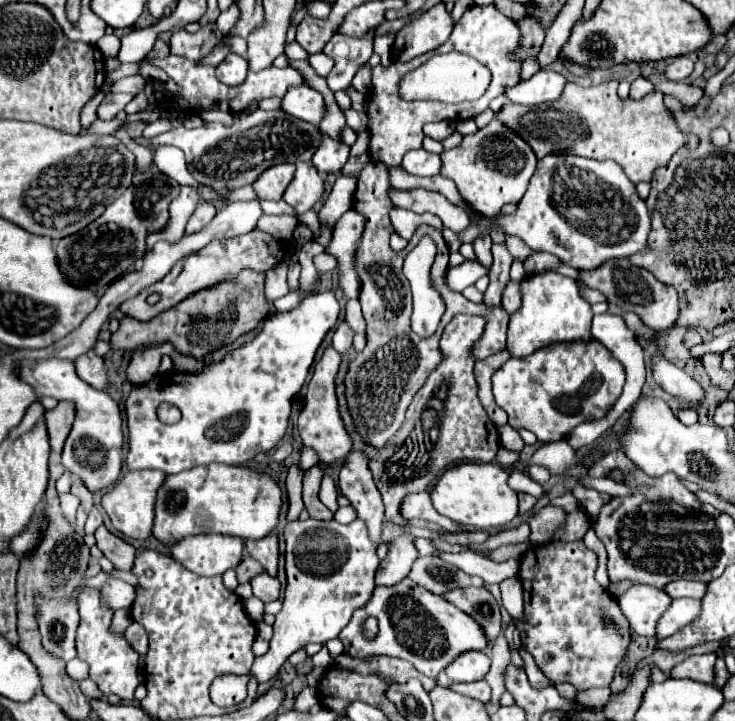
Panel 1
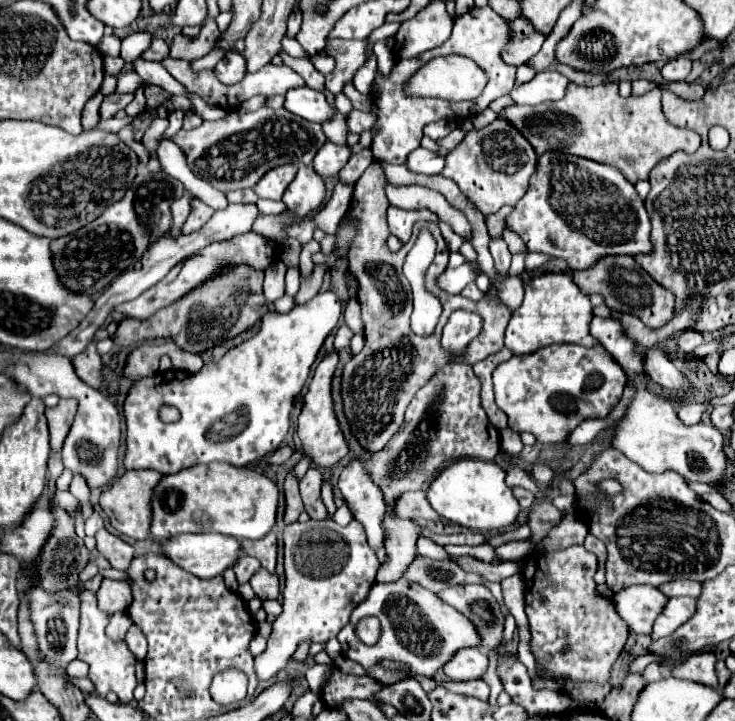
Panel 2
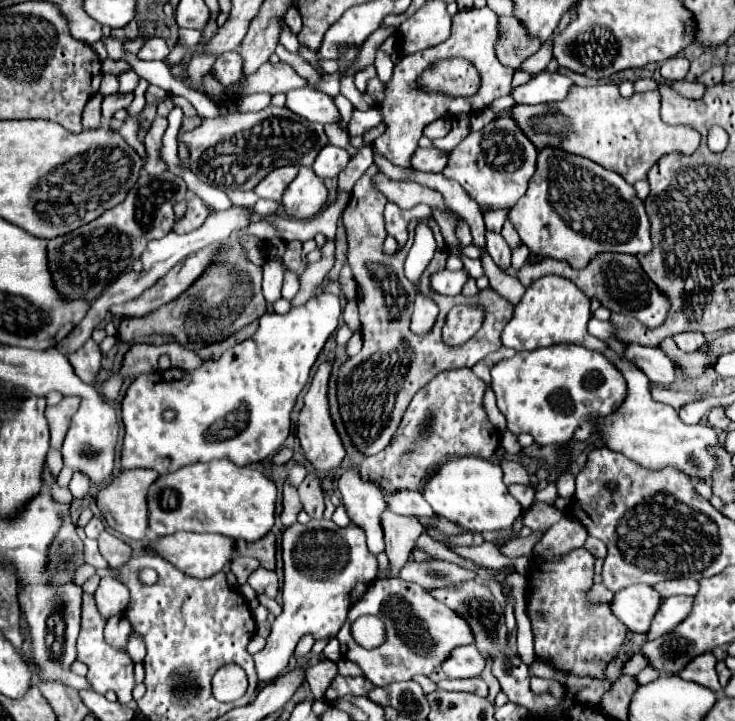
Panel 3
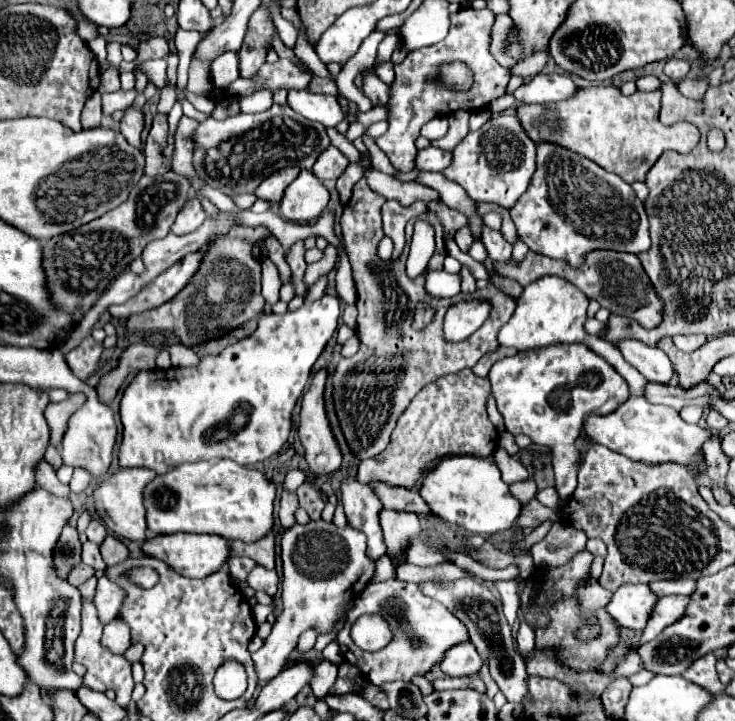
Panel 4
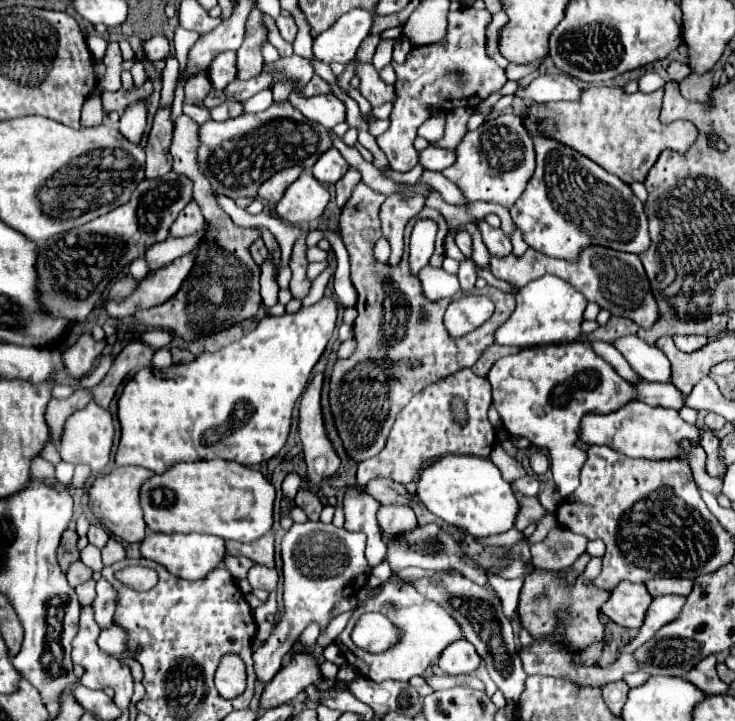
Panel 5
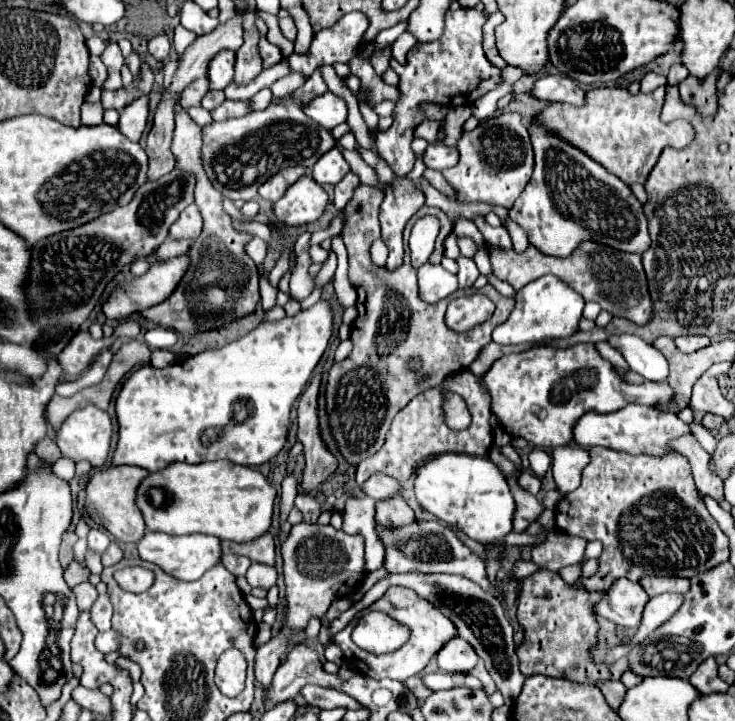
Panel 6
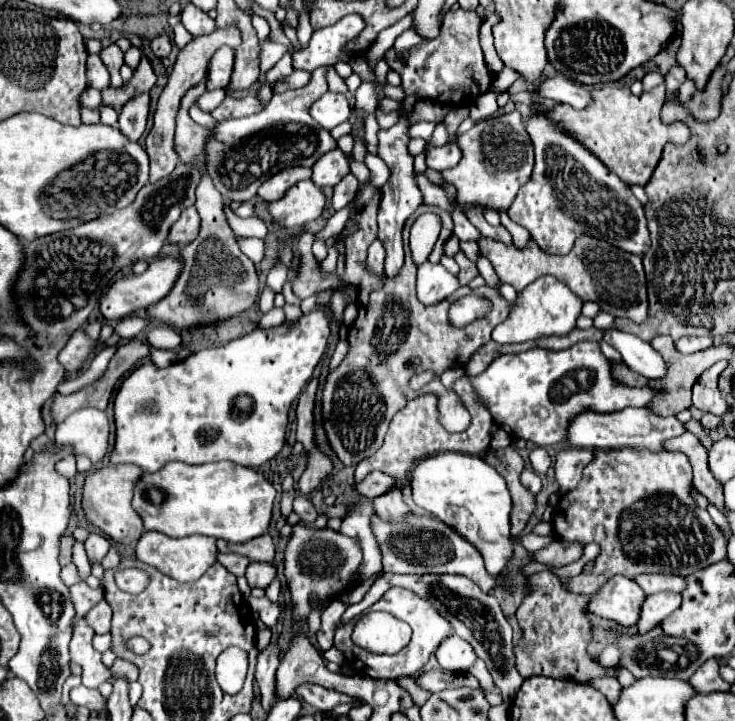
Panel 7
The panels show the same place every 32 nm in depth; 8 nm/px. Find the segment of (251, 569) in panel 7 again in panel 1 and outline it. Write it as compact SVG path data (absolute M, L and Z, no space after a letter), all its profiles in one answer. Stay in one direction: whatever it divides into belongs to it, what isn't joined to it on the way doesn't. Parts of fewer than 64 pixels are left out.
M262 572L260 576L252 578L252 592L256 598L260 598L262 602L272 602L280 598L280 582L272 576L268 576L266 572Z

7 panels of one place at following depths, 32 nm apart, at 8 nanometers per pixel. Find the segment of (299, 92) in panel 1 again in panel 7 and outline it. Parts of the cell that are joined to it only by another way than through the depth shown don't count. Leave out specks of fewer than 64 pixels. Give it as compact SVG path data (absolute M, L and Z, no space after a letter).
M326 92L322 98L318 98L308 114L326 130L332 130L334 126L342 124L348 120L350 116L350 106L348 100L342 94L334 94L334 92Z

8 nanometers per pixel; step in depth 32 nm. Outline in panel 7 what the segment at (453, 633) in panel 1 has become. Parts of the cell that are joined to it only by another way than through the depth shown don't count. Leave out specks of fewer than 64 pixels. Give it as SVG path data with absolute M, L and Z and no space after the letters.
M390 588L376 604L372 604L368 610L382 610L382 612L388 612L392 614L394 618L410 624L412 628L412 640L408 642L408 646L404 646L400 652L396 652L394 656L380 656L380 654L372 654L372 652L354 652L354 642L350 638L350 632L354 628L354 622L346 624L344 628L338 628L336 630L336 636L334 636L334 646L338 650L344 652L346 660L352 662L352 668L354 672L360 672L364 676L370 676L370 678L376 678L376 680L382 680L382 678L392 678L392 680L398 680L398 678L404 678L404 676L416 676L424 664L428 662L428 658L432 656L432 652L442 644L442 640L446 640L448 636L452 636L452 626L448 624L448 620L444 620L442 614L438 614L436 608L432 608L432 604L428 604L428 600L416 596L412 590L406 590L406 588Z

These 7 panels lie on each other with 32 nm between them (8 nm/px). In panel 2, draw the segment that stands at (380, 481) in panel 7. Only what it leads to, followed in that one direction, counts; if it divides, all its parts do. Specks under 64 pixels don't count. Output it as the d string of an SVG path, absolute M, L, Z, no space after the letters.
M406 492L404 496L400 496L400 502L396 502L396 514L400 518L410 518L410 520L418 520L418 518L426 518L426 520L434 520L434 522L442 522L448 524L446 518L436 516L434 508L430 506L426 492Z

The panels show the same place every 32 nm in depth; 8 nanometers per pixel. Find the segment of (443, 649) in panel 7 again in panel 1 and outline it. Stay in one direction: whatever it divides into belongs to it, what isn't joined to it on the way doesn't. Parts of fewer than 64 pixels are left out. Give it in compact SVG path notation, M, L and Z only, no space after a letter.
M464 652L460 660L452 662L452 666L446 668L446 674L454 682L476 682L484 680L484 676L490 670L490 656L484 652Z

